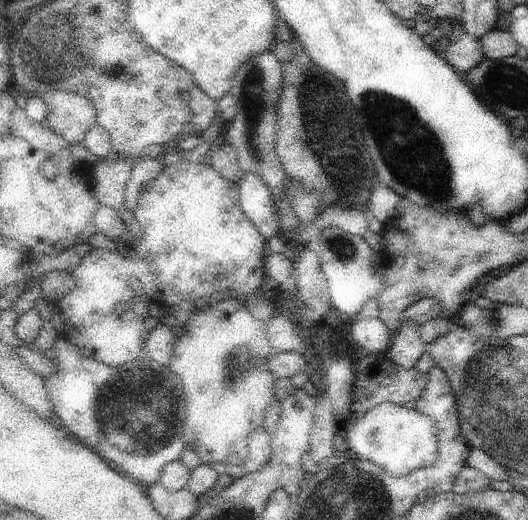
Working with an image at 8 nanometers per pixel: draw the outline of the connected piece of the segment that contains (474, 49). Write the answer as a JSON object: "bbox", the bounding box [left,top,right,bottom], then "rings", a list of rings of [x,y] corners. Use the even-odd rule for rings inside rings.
{"bbox":[442,33,486,72],"rings":[[[469,33],[464,34],[453,44],[447,45],[442,56],[447,64],[455,66],[455,70],[460,72],[471,70],[486,60],[482,42]]]}

